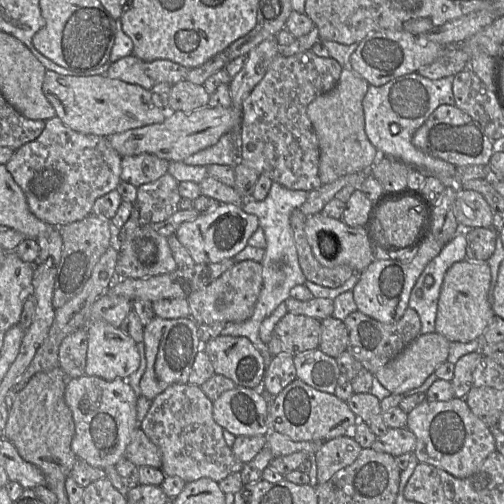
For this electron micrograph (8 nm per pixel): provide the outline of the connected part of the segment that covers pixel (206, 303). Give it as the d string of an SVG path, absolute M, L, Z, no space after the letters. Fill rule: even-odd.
M252 260L237 262L206 287L187 297L190 317L197 324L243 322L251 317L262 288L262 264Z

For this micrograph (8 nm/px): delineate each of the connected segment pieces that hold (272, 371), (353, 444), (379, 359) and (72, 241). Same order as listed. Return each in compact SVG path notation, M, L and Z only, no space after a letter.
M282 352L273 356L264 373L263 385L271 396L279 394L296 377L293 355Z
M350 434L323 442L315 452L318 483L328 481L337 471L352 464L361 450L362 447Z
M409 306L402 317L394 323L379 322L358 310L350 313L343 321L348 330L346 351L361 363L364 370L371 372L373 375L421 334L420 317Z
M92 214L80 221L60 227L60 232L63 247L60 261L56 266L53 290L54 310L65 305L82 290L101 256L114 244L111 221Z

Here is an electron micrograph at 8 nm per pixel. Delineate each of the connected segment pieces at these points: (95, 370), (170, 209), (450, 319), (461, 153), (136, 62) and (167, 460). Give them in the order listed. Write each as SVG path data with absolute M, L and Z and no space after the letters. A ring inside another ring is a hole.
M103 320L89 321L85 375L104 380L126 379L140 364L137 343Z
M166 173L154 182L137 187L135 207L139 210L141 227L162 222L179 210L178 185L179 182Z
M465 259L454 263L446 272L438 300L435 331L450 342L471 342L481 339L484 331L495 316L488 301L491 283L488 262Z
M447 104L438 106L432 112L414 133L412 143L419 150L455 166L489 165L490 158L498 147L470 115L455 105Z
M130 55L111 64L105 75L111 79L118 79L150 90L159 83L168 83L173 86L186 80L189 70L191 69L170 60L144 62Z
M190 383L172 384L158 394L140 423L140 428L146 436L157 446L161 456L161 470L166 476L177 476L187 482L200 478L210 478L219 482L229 474L242 470L242 463L233 453L223 436L223 428L213 418L212 403L200 386Z

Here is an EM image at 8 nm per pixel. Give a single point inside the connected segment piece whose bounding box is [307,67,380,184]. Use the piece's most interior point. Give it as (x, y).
(337, 117)

